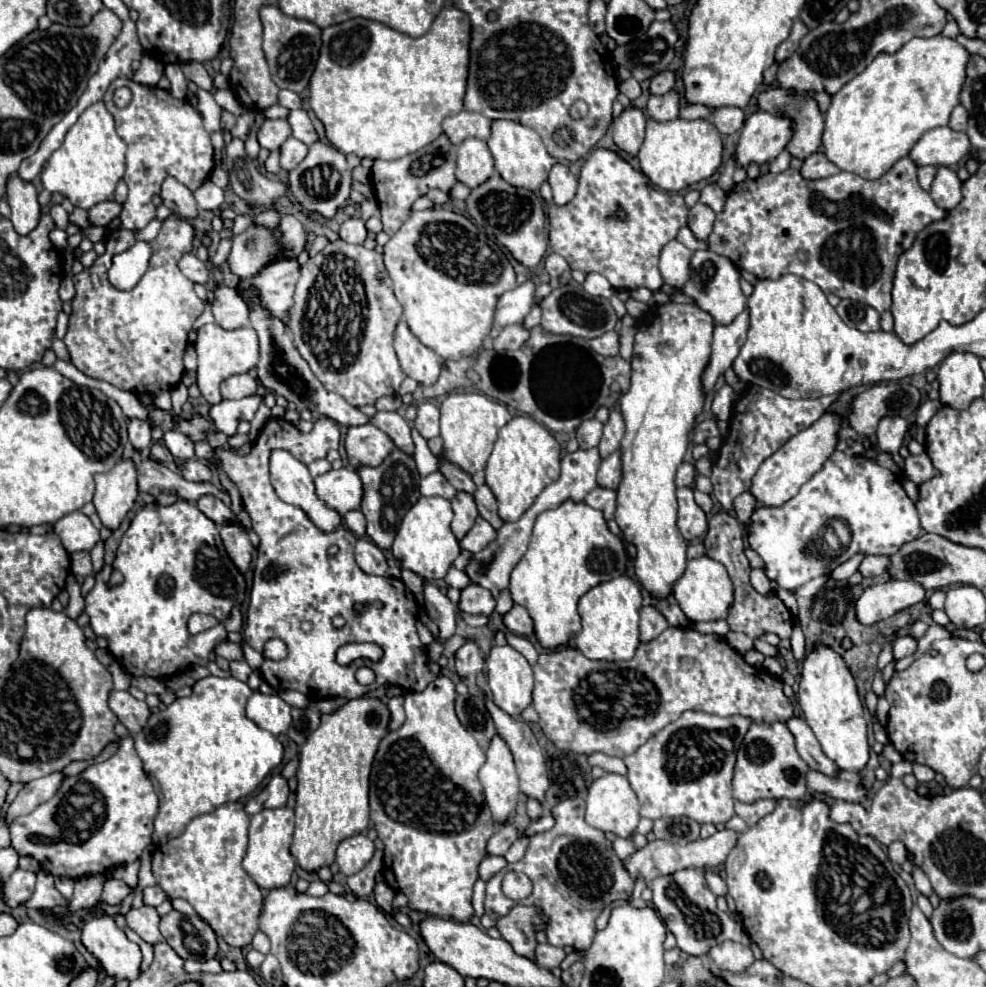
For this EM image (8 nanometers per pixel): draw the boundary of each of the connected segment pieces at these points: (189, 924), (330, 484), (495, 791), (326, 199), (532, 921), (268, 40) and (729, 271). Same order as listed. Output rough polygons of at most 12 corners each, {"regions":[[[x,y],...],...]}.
{"regions":[[[172,909],[160,933],[182,959],[206,961],[216,933],[198,915]],[[354,469],[314,477],[318,499],[340,515],[360,507]],[[498,735],[480,783],[494,821],[514,813],[520,791],[512,753]],[[310,145],[288,173],[304,211],[332,219],[350,197],[346,157]],[[516,905],[496,921],[518,955],[534,959],[536,931],[544,917]],[[264,5],[272,81],[300,93],[314,71],[320,27]],[[696,251],[680,289],[714,323],[746,309],[740,271],[712,251]]]}

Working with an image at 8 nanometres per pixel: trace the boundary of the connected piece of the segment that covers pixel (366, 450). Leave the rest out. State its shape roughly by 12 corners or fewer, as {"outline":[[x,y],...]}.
{"outline":[[372,423],[350,427],[352,467],[380,465],[394,441]]}

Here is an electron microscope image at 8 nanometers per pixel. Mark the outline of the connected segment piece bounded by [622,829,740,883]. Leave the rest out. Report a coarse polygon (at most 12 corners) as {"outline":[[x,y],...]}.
{"outline":[[716,831],[688,845],[656,839],[624,859],[646,883],[680,869],[716,869],[740,833]]}

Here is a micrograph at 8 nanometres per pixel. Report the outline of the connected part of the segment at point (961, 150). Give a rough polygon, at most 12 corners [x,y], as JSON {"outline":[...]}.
{"outline":[[926,131],[910,151],[916,165],[956,165],[970,149],[966,133]]}

